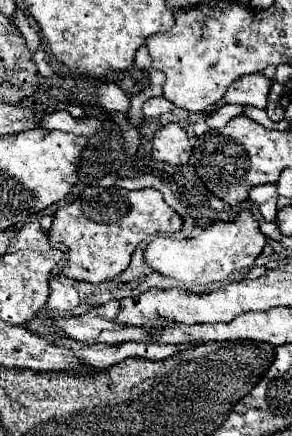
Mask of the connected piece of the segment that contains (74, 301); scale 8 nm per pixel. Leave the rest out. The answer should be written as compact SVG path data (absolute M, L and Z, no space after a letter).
M52 279L50 289L52 289L52 293L50 293L50 299L48 299L48 307L52 311L70 311L70 309L80 305L78 291L72 285L62 283L58 279Z

